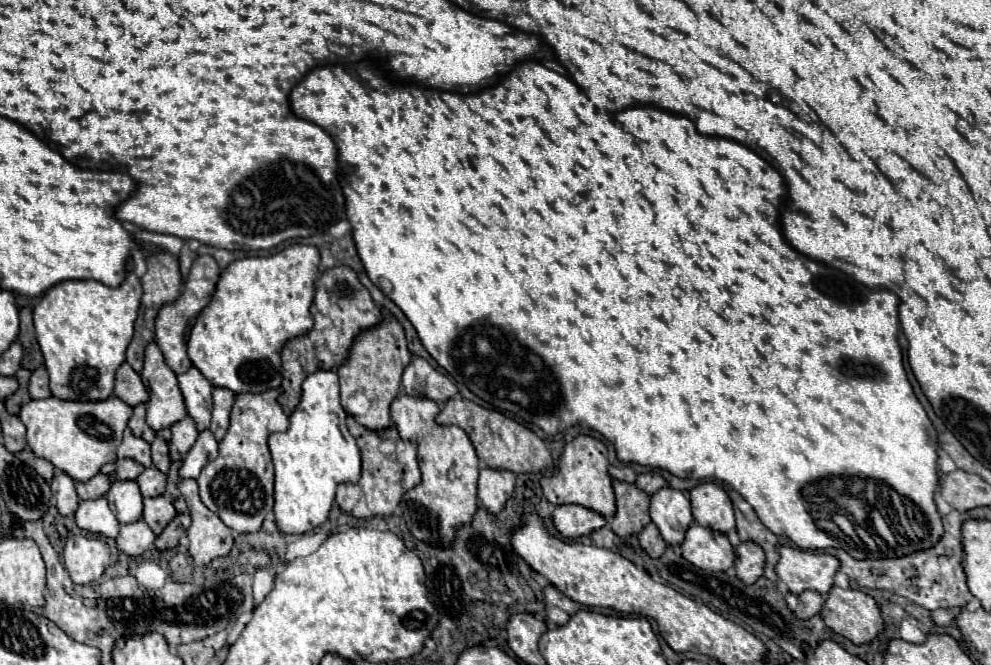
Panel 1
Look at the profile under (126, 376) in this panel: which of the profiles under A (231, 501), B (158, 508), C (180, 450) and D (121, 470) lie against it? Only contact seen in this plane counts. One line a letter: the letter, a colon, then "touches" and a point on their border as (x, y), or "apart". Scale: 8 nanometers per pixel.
A: apart
B: apart
C: apart
D: apart

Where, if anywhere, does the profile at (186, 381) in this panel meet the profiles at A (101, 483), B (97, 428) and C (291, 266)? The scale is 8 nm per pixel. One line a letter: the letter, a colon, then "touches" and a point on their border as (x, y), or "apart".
A: apart
B: apart
C: touches (203, 375)

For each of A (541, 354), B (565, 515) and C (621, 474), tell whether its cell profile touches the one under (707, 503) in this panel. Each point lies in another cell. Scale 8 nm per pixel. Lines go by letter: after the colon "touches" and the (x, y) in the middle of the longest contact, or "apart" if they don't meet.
A: touches (712, 480)
B: apart
C: apart

